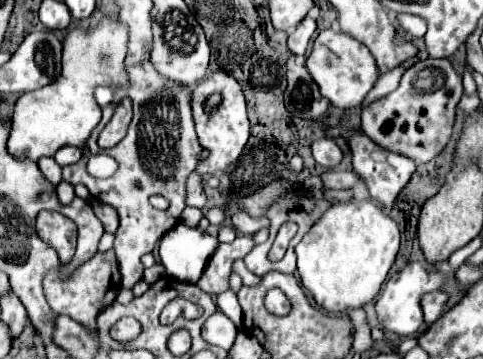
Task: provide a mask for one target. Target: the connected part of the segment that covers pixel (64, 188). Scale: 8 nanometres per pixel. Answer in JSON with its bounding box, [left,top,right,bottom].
[57,180,75,204]

